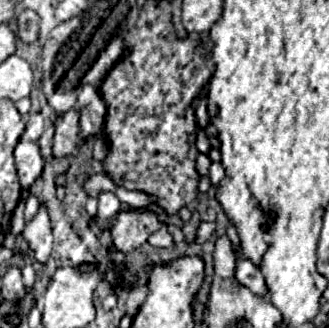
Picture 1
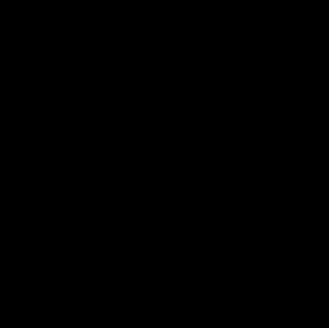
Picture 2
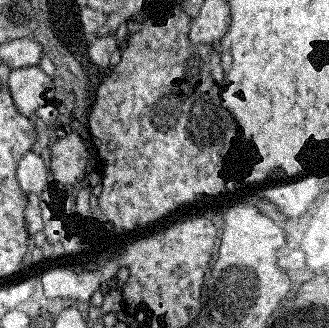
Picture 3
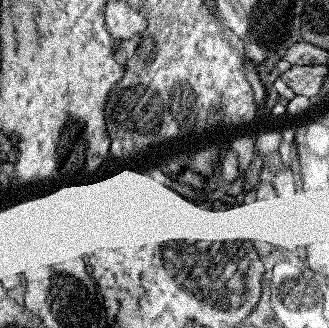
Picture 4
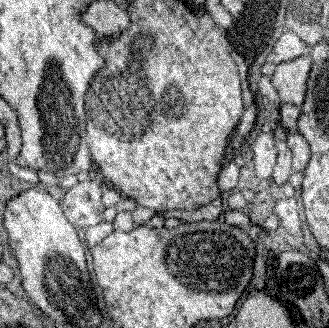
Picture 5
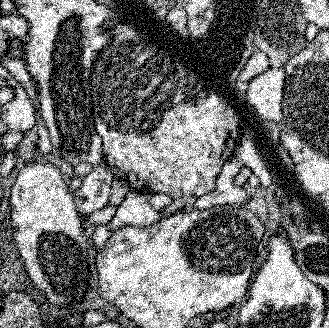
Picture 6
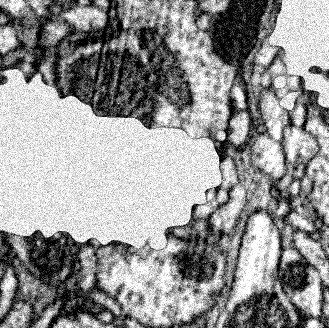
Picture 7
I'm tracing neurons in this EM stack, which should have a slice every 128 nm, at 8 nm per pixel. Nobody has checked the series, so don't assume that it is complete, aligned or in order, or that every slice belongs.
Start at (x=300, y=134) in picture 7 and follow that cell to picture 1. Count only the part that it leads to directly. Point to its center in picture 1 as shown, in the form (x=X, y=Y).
(x=29, y=162)

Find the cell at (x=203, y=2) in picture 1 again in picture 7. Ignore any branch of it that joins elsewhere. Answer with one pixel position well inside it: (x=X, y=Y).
(x=89, y=19)

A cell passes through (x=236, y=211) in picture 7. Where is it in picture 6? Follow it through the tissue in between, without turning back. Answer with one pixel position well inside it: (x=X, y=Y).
(x=244, y=152)

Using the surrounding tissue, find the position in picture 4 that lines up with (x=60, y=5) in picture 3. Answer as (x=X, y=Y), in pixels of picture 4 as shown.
(x=280, y=3)

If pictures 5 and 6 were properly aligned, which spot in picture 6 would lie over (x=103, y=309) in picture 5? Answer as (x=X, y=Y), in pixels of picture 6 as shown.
(x=108, y=305)

